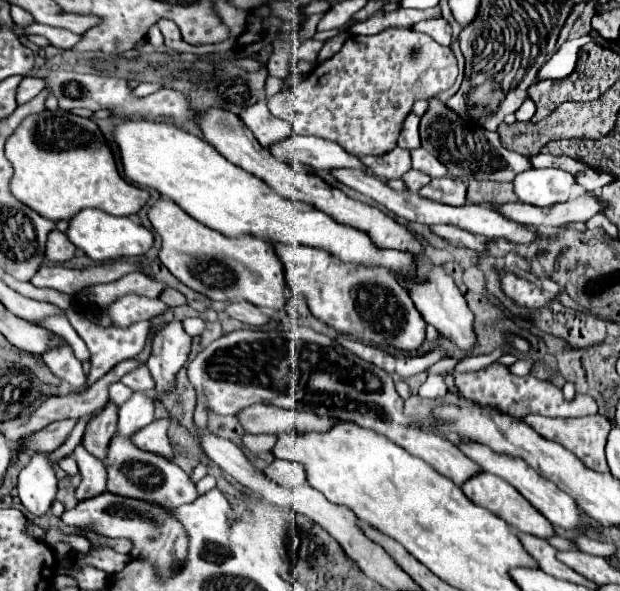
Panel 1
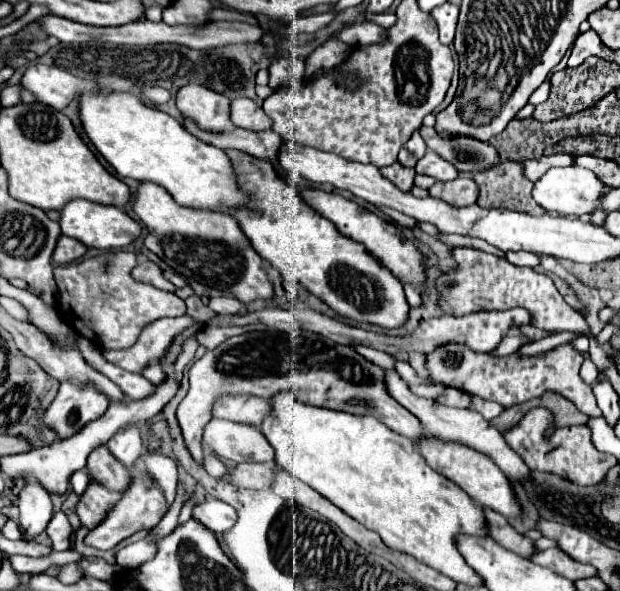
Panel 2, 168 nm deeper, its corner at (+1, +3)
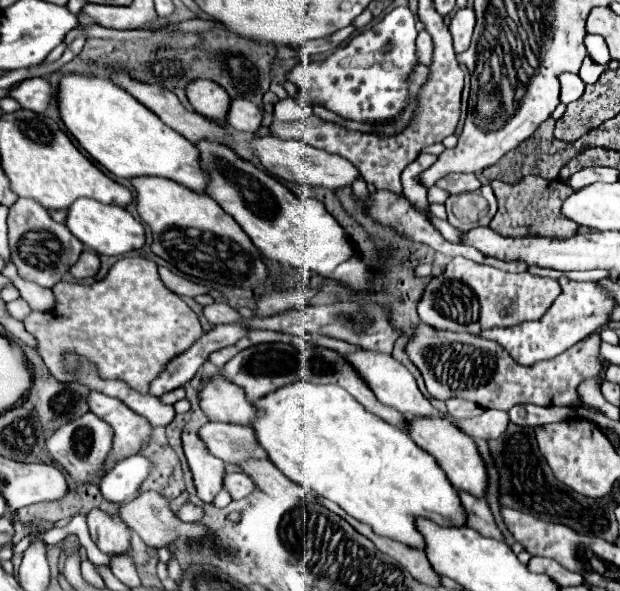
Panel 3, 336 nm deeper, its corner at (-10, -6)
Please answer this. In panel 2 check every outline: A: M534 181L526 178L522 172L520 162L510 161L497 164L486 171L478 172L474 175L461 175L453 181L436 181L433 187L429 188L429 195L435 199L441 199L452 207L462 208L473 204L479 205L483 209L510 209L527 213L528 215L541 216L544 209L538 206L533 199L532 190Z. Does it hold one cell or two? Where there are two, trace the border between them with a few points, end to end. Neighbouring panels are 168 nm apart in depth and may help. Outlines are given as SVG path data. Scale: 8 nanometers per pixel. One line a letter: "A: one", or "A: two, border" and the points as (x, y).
A: two, border (471, 175), (479, 189), (476, 204)

